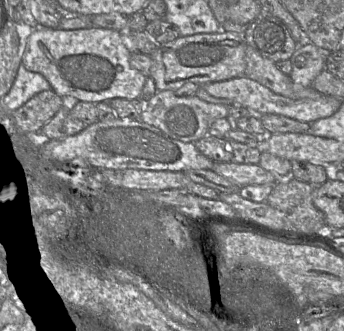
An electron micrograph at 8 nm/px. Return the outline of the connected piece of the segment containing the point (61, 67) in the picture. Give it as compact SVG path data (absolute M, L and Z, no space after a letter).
M41 27L33 28L26 40L21 63L31 72L41 74L52 90L68 101L91 103L108 102L114 98L139 99L146 76L130 65L131 52L122 41L122 33L113 29L90 27L76 30L61 30Z

